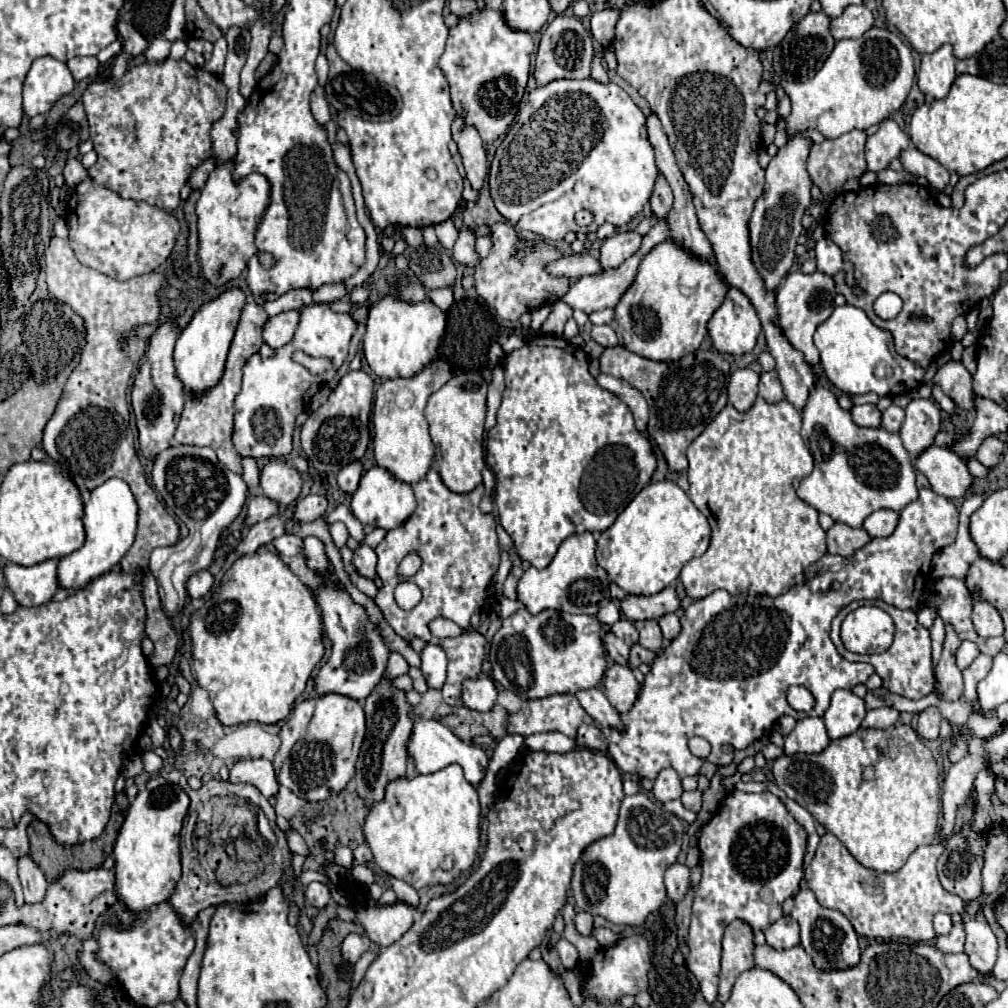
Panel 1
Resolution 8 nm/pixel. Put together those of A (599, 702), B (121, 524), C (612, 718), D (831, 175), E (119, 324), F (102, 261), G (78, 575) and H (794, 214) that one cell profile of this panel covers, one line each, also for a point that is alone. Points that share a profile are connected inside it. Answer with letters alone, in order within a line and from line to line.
A C
B G
D
E
F
H

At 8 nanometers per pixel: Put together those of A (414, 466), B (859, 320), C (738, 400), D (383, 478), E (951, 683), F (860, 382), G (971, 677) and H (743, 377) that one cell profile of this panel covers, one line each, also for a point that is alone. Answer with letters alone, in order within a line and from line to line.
A
B F
C H
D
E
G

